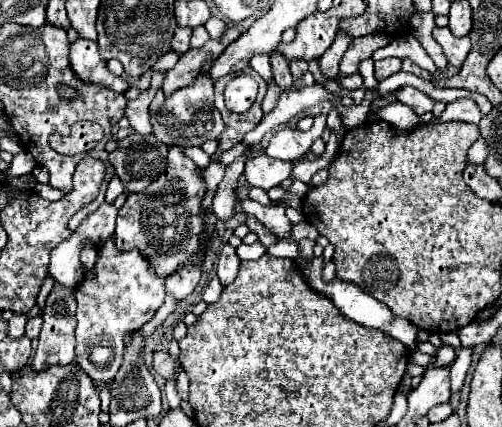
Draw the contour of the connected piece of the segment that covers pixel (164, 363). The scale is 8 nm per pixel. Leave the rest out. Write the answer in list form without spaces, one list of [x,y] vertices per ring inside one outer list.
[[[157,351],[157,353],[155,353],[153,367],[155,367],[155,371],[157,371],[161,377],[165,377],[165,379],[169,379],[169,377],[173,377],[173,375],[177,375],[177,373],[181,371],[179,361],[171,359],[169,353],[165,353],[165,351]]]

